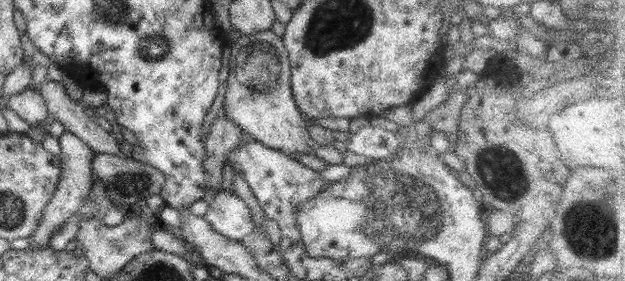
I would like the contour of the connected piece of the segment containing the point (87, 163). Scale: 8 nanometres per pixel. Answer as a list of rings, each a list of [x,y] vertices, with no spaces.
[[[67,130],[63,131],[62,135],[58,138],[61,147],[61,177],[57,185],[53,198],[47,203],[39,224],[36,226],[35,232],[30,234],[30,246],[40,246],[41,248],[49,247],[50,240],[53,238],[54,232],[60,230],[65,226],[66,222],[70,222],[72,218],[78,213],[82,204],[88,198],[92,186],[92,171],[91,164],[94,154],[91,153],[88,144],[83,140],[77,138],[72,132]]]

